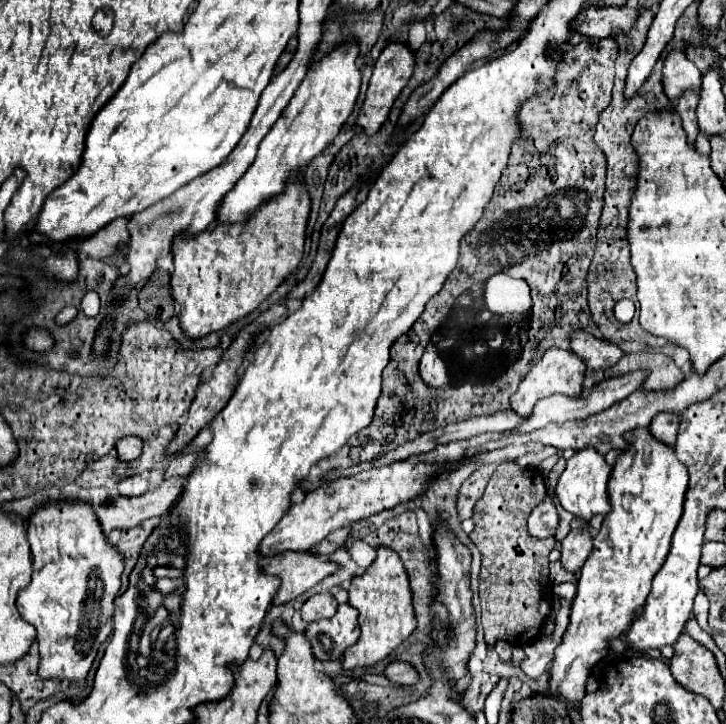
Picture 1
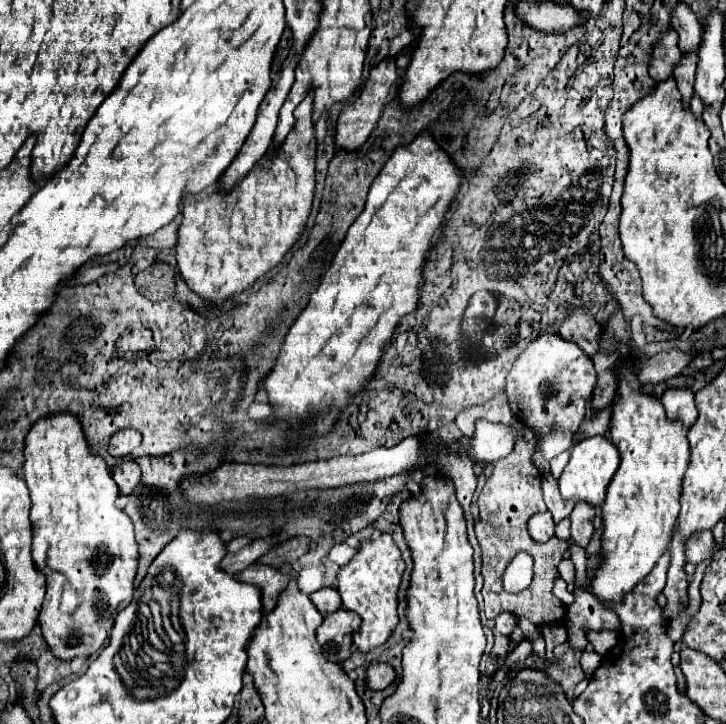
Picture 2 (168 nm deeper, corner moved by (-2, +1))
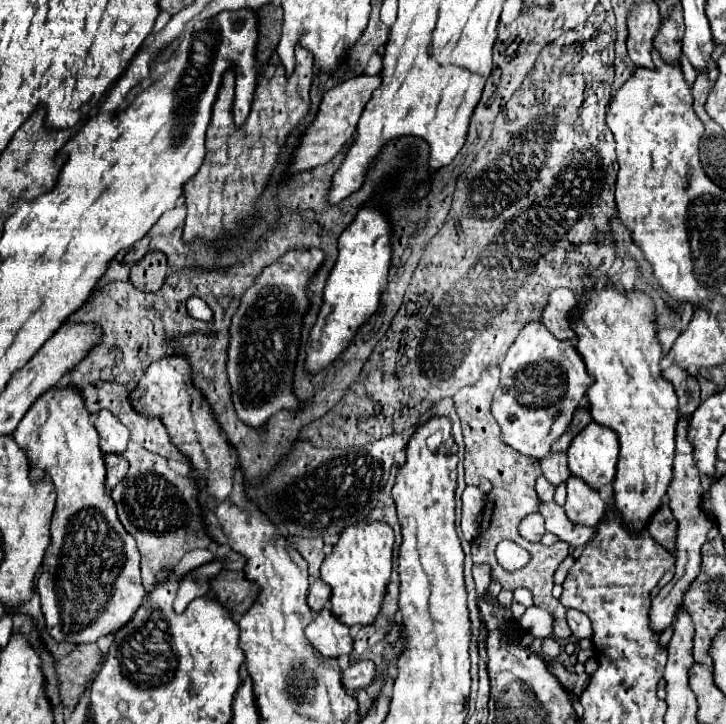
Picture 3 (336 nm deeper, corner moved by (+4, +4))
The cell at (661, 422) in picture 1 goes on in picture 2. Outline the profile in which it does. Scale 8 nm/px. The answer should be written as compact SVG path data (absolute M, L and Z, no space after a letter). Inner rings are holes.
M666 388L662 392L662 404L668 418L680 418L686 428L690 428L698 418L692 388Z

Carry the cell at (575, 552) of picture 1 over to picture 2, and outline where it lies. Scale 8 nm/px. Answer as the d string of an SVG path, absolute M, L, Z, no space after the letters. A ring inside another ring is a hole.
M576 502L572 514L570 514L570 520L572 520L572 540L574 544L586 548L590 538L592 538L592 532L594 532L594 516L596 516L596 508L590 506L588 502Z

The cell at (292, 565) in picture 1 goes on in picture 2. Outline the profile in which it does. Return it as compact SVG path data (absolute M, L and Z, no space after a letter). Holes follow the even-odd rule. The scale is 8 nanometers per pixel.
M248 566L238 574L240 582L258 586L262 592L262 612L268 614L276 606L276 598L288 584L288 574L270 566Z

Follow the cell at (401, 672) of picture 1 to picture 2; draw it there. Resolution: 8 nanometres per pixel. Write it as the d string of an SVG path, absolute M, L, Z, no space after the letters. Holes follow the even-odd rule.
M370 664L366 670L366 686L370 690L384 690L394 682L394 668L390 664Z

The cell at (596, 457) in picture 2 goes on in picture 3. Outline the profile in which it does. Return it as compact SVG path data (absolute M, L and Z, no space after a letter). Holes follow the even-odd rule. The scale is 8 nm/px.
M592 421L572 439L566 451L568 471L592 489L600 489L614 479L618 449L616 433Z

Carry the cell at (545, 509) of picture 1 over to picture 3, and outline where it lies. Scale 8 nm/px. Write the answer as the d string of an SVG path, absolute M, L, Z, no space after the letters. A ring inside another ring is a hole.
M532 513L532 515L526 515L522 519L522 523L520 523L520 535L524 539L528 539L530 543L538 543L544 533L546 533L546 529L544 529L544 517L540 513Z

